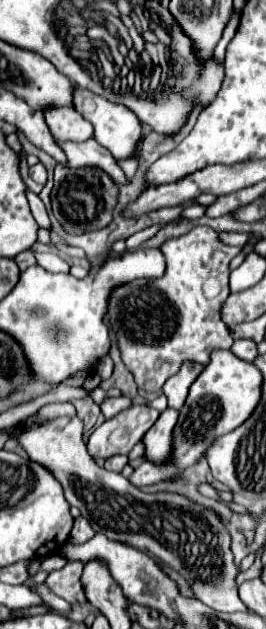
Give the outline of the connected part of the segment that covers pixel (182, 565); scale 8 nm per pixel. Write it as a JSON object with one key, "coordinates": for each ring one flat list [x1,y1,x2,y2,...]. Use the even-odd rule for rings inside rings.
{"coordinates":[[28,417,20,421,20,433,16,435,18,445,26,451,28,459,34,459,36,463,42,463,42,467,48,467,52,477,62,483,66,501,72,507,78,507,82,517,86,517,96,533,106,535,112,541,128,543,138,549,148,549,156,557,160,557,164,563,174,567,184,579,192,583,194,593,200,597,202,603,216,611,248,611,246,605,238,597,236,589,236,575,238,569,232,561,230,551,230,535,216,513,204,509,202,505,196,505,188,501,182,495,174,493,142,493,136,489,126,477,120,473,100,473,102,469,96,465,96,461,90,457,84,441,82,441,82,421,78,417,72,419,40,419,40,417]]}

